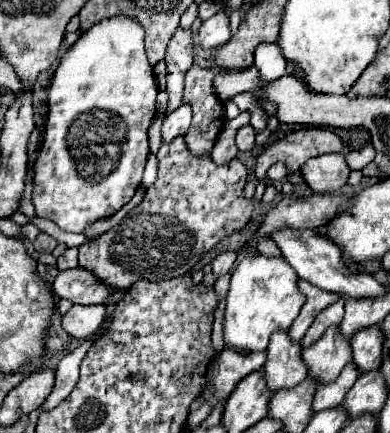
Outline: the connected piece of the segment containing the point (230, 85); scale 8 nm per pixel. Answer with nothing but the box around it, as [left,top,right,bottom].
[214,66,260,102]

